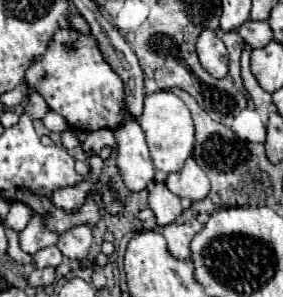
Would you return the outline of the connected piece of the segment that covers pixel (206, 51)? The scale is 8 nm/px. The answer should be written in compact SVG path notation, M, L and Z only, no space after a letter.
M202 31L196 43L196 53L200 59L200 65L216 79L222 79L228 75L228 51L224 43L214 35L214 31Z

